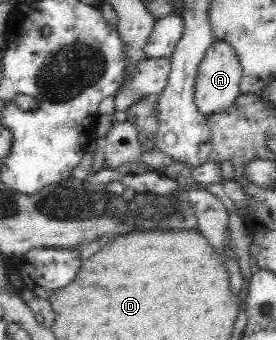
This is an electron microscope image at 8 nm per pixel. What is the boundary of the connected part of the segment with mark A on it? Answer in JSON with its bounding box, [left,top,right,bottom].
[194,39,243,117]

